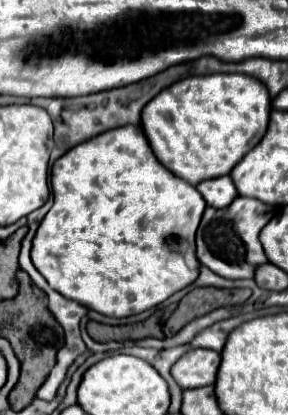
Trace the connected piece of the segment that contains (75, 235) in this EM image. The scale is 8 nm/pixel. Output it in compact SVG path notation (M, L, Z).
M120 126L74 146L52 166L54 206L40 222L32 242L32 262L48 284L108 316L132 316L150 310L198 278L194 234L206 202L196 186L166 170L154 156L142 126Z

